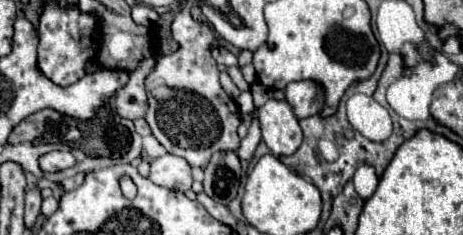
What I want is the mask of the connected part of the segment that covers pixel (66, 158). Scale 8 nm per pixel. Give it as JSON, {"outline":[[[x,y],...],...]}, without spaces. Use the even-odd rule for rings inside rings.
{"outline":[[[51,151],[51,153],[45,153],[39,159],[39,163],[41,163],[41,169],[45,173],[57,173],[57,171],[75,167],[77,165],[77,157],[71,155],[69,151]]]}

